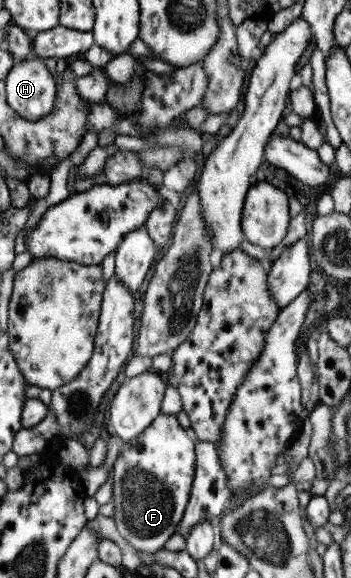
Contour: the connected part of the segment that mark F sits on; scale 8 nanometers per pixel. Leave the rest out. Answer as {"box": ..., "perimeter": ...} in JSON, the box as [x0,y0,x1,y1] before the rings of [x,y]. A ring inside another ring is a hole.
{"box":[112,414,195,553],"perimeter":[[[158,414],[148,427],[136,437],[123,441],[123,449],[112,464],[112,521],[122,539],[125,539],[137,552],[154,553],[165,547],[166,540],[174,533],[174,526],[182,517],[187,505],[193,480],[195,453],[192,439],[176,422],[176,416]]]}

